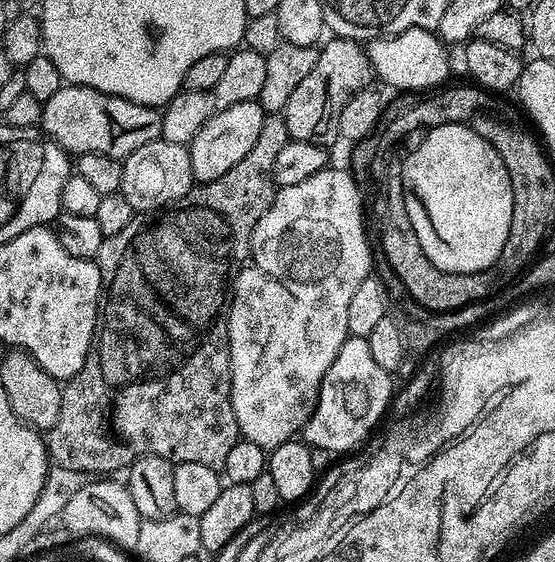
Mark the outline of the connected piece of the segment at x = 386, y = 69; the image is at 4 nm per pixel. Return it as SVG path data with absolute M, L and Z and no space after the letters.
M408 28L394 36L379 36L376 40L368 41L367 51L372 75L376 79L378 76L389 88L417 94L421 92L420 88L433 90L449 80L450 49L436 31L428 28Z

